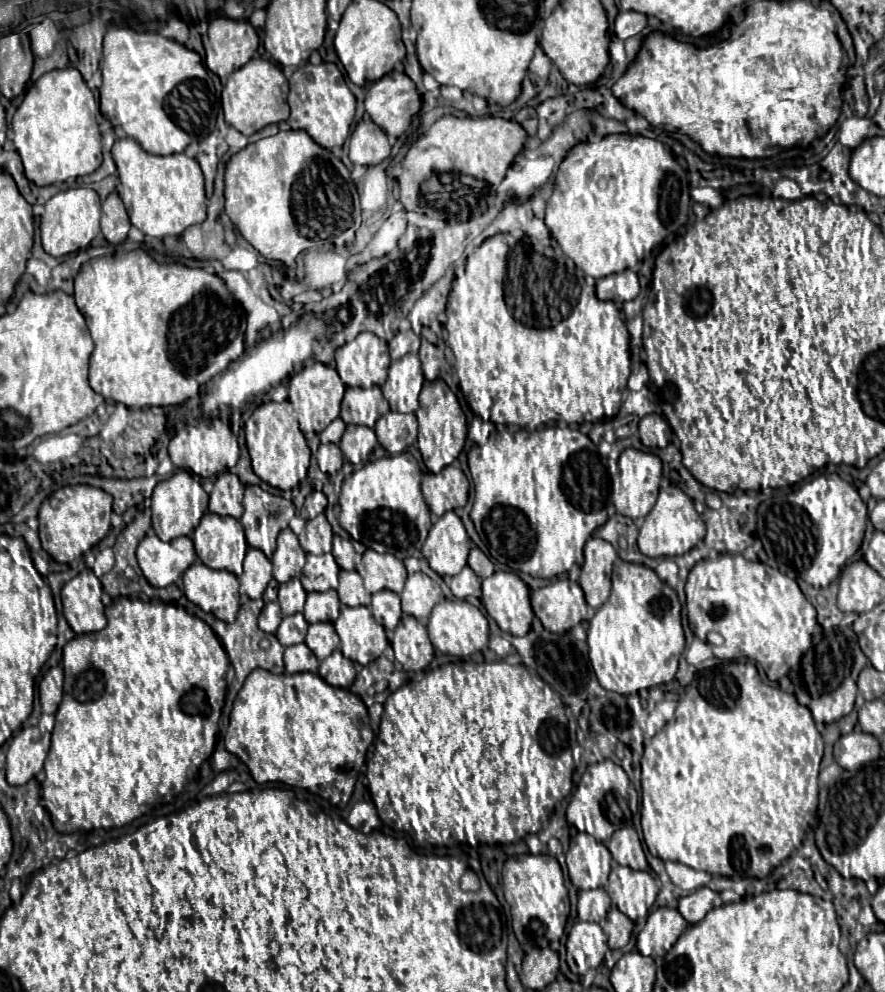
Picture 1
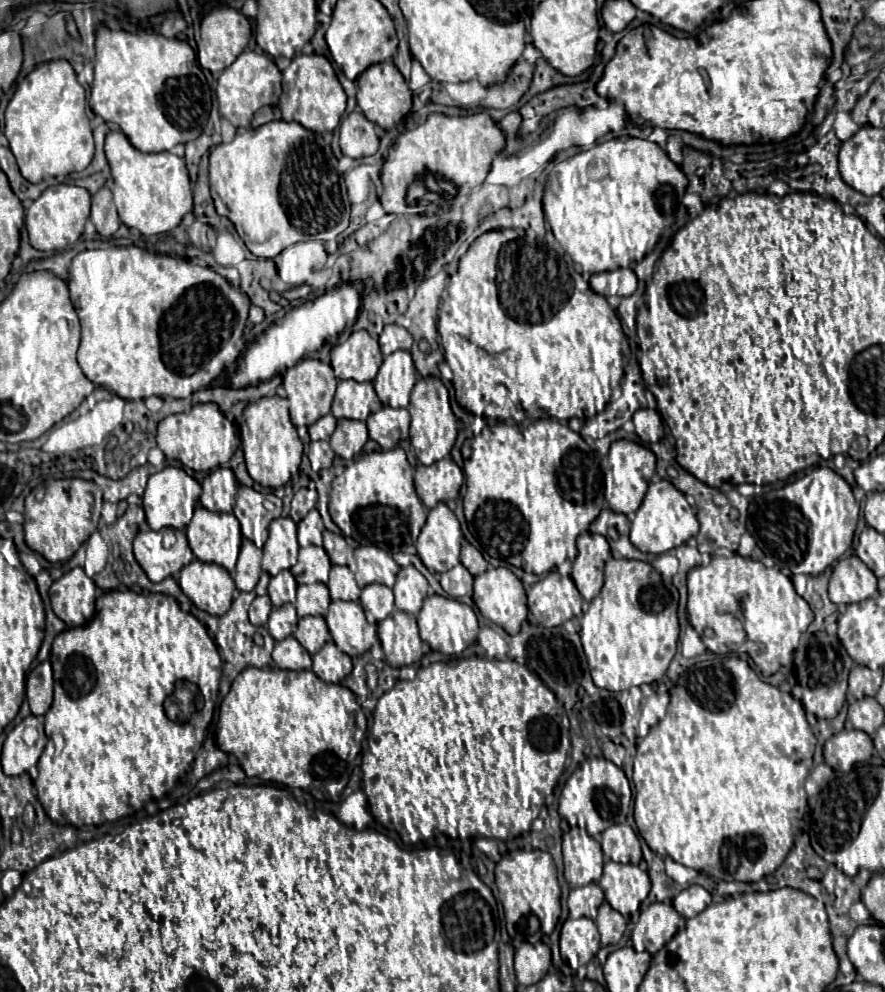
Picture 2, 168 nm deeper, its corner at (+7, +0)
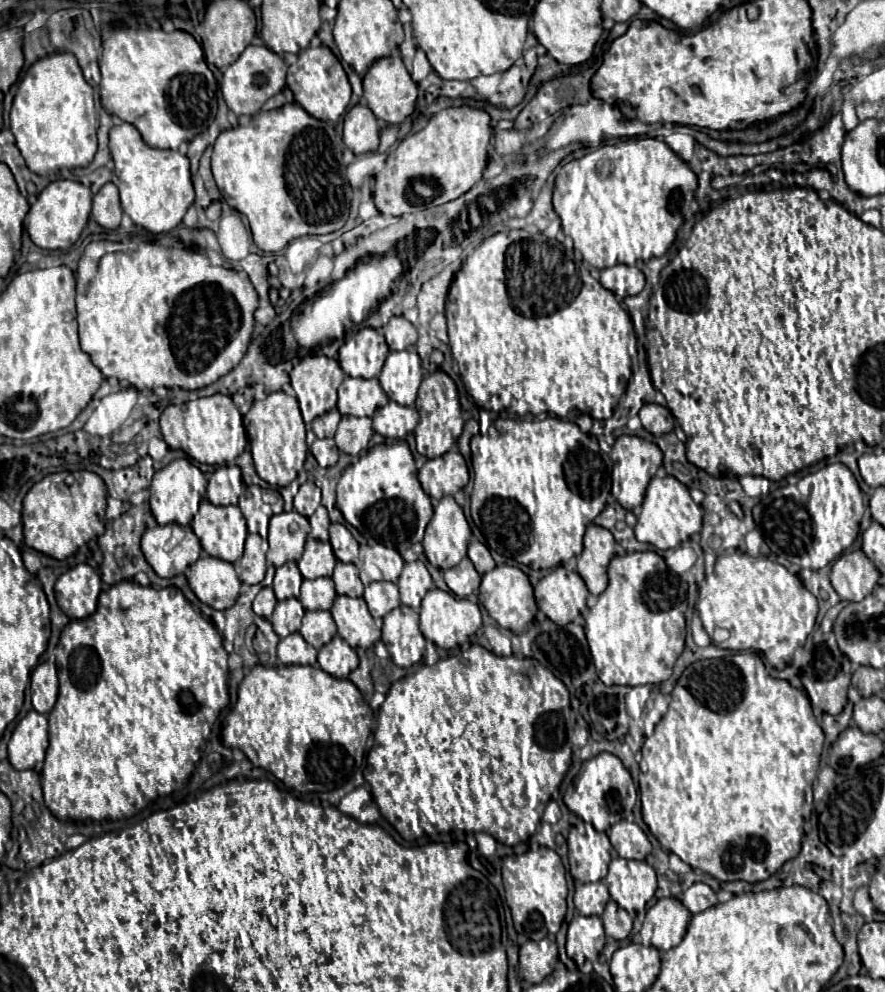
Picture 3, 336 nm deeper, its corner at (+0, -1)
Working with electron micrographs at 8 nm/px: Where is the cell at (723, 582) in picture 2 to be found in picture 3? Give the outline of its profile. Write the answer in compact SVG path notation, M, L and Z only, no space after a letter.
M737 551L717 557L713 573L707 575L705 587L699 589L697 611L714 645L763 653L775 669L783 669L815 627L817 599L783 565Z

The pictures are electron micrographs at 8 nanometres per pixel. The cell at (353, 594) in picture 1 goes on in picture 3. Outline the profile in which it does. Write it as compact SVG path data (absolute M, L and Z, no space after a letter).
M337 561L331 579L333 579L339 595L349 595L349 597L363 595L363 583L359 579L359 569L353 563L339 563Z

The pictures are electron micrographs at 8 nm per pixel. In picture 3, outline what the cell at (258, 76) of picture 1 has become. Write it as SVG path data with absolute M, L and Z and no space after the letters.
M249 45L235 63L231 63L225 73L223 73L223 81L221 81L221 93L227 101L227 107L235 113L235 115L255 115L261 111L263 103L277 95L283 87L285 87L285 73L287 73L287 65L285 61L273 53L269 47L265 45Z

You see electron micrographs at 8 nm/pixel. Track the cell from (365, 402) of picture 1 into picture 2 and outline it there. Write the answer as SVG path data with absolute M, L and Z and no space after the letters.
M340 380L332 402L332 414L338 420L348 418L348 420L366 422L368 414L377 412L381 406L372 382Z

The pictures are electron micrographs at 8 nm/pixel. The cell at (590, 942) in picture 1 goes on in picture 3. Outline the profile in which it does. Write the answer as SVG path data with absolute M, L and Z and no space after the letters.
M575 915L573 921L568 924L566 936L567 955L573 957L581 967L587 959L595 961L605 945L605 931L603 923L597 915L585 917Z

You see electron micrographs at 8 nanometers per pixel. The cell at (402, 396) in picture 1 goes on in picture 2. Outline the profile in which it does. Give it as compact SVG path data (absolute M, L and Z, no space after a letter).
M398 350L384 358L380 372L374 380L374 390L384 406L406 408L414 382L416 368L410 352Z

